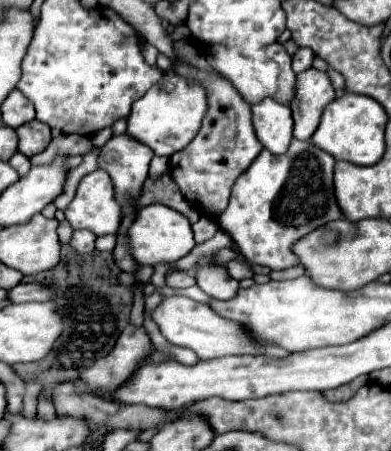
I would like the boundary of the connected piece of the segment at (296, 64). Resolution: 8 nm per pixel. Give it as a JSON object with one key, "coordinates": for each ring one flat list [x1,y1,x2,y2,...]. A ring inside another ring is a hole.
{"coordinates":[[299,49,295,55,293,55,293,71,295,73,301,73,301,71,305,71,305,69,309,69,311,67,311,63,313,63,313,51,311,49]]}

